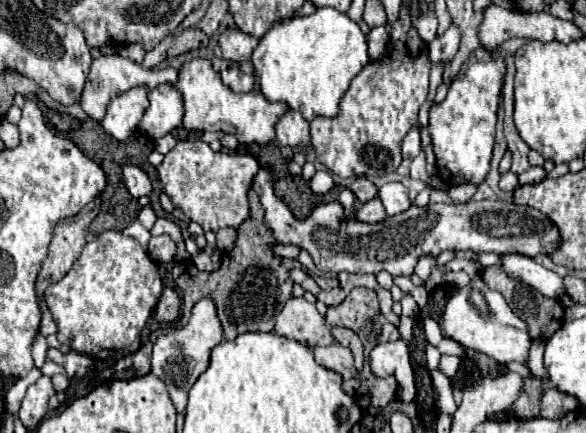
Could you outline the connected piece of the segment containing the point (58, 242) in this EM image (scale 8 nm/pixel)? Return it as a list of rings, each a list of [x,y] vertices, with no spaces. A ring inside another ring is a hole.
[[[97,197],[96,200],[87,204],[76,216],[60,220],[60,222],[56,224],[56,228],[54,228],[52,242],[50,242],[50,248],[48,248],[48,256],[46,256],[46,260],[42,262],[40,274],[38,274],[38,278],[36,278],[36,294],[38,294],[40,308],[42,308],[42,322],[40,322],[40,334],[42,334],[42,336],[50,336],[50,334],[56,334],[56,332],[58,332],[58,328],[56,328],[56,324],[54,324],[54,320],[52,320],[52,314],[50,314],[50,310],[48,310],[48,306],[46,306],[44,290],[46,290],[50,284],[54,284],[54,282],[58,282],[60,278],[64,278],[66,272],[72,268],[74,260],[80,256],[80,252],[82,252],[82,248],[84,248],[84,244],[86,244],[88,226],[90,226],[92,220],[99,214],[100,205],[101,199]]]

